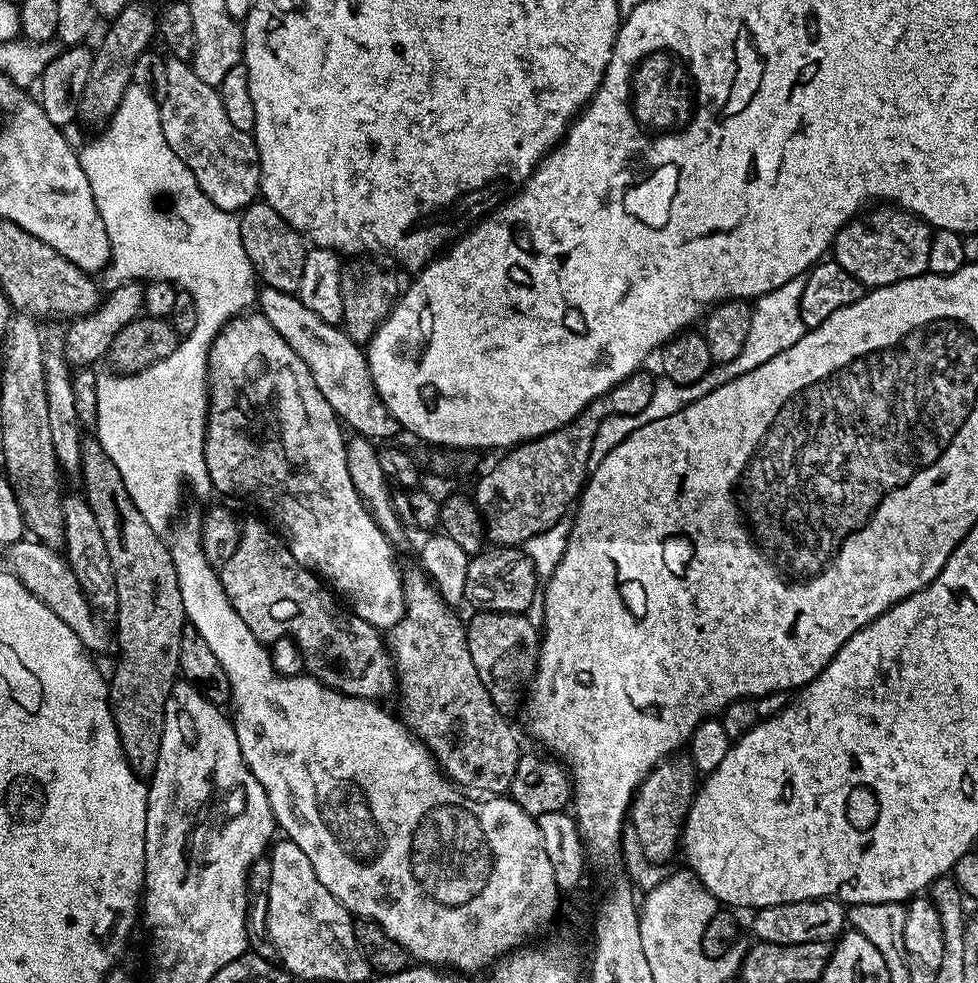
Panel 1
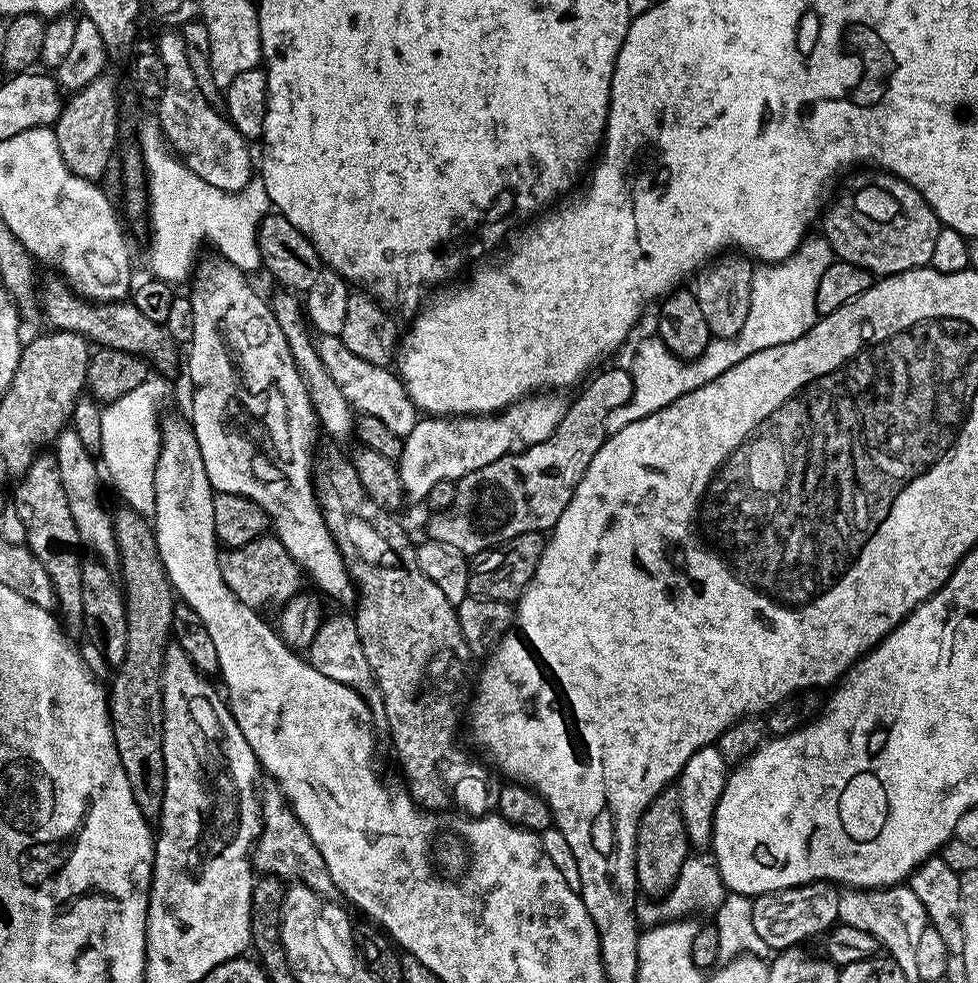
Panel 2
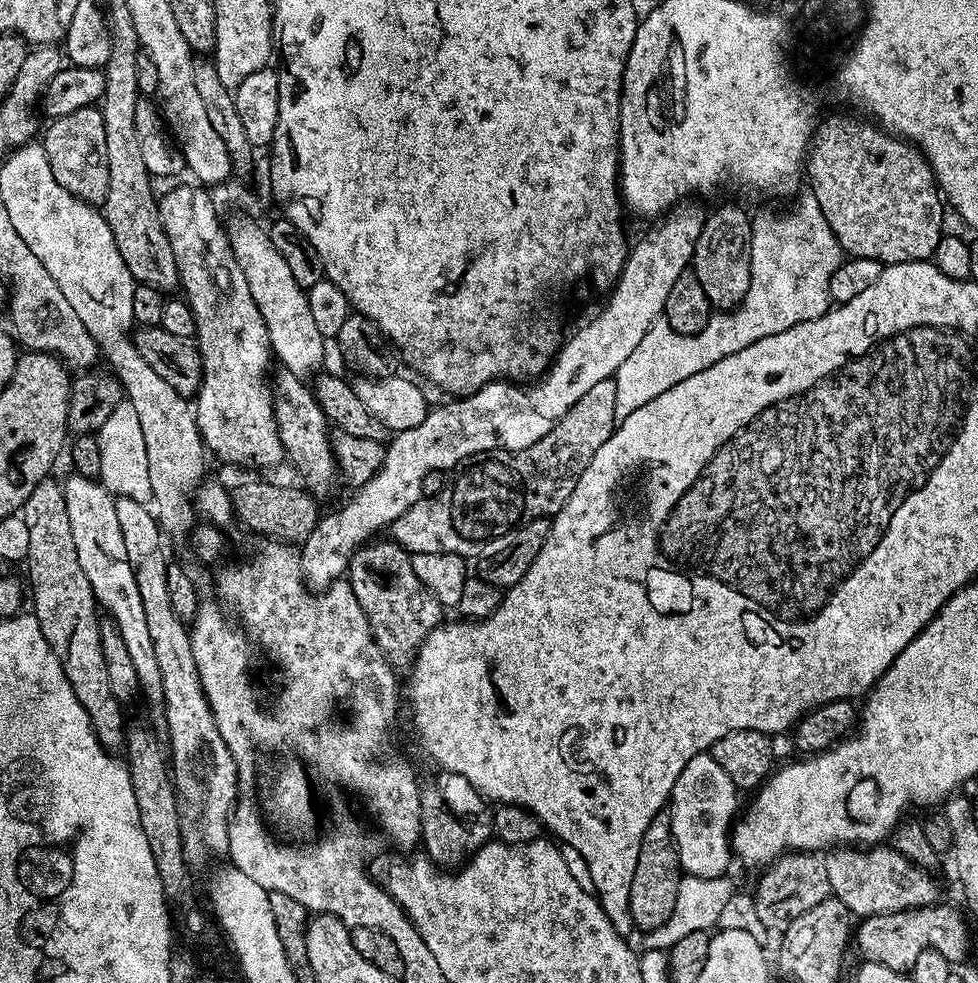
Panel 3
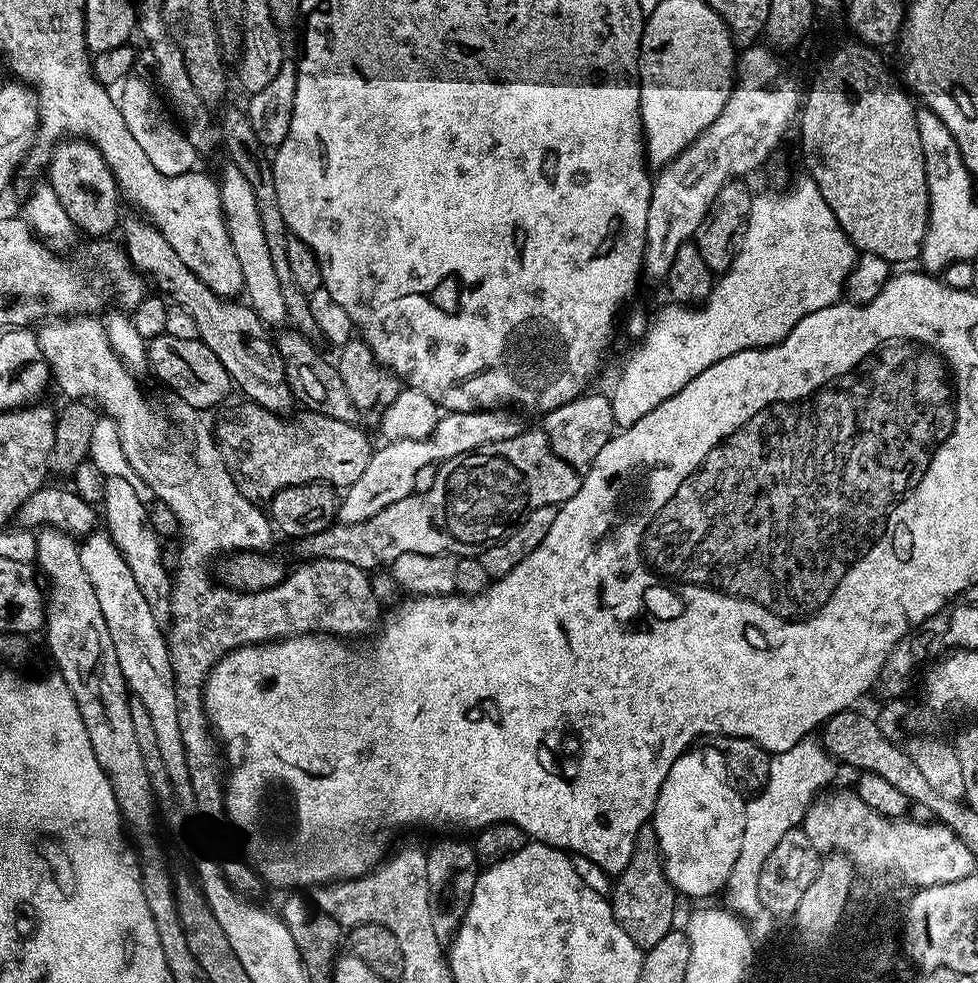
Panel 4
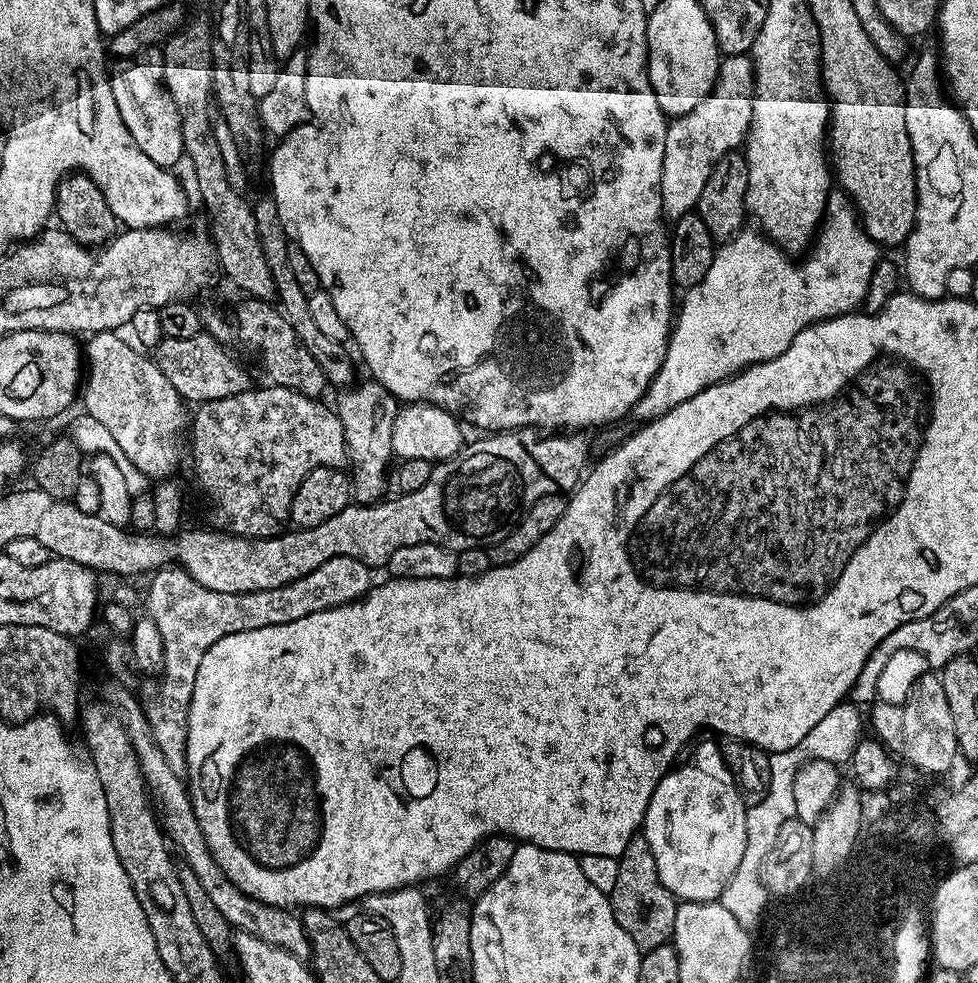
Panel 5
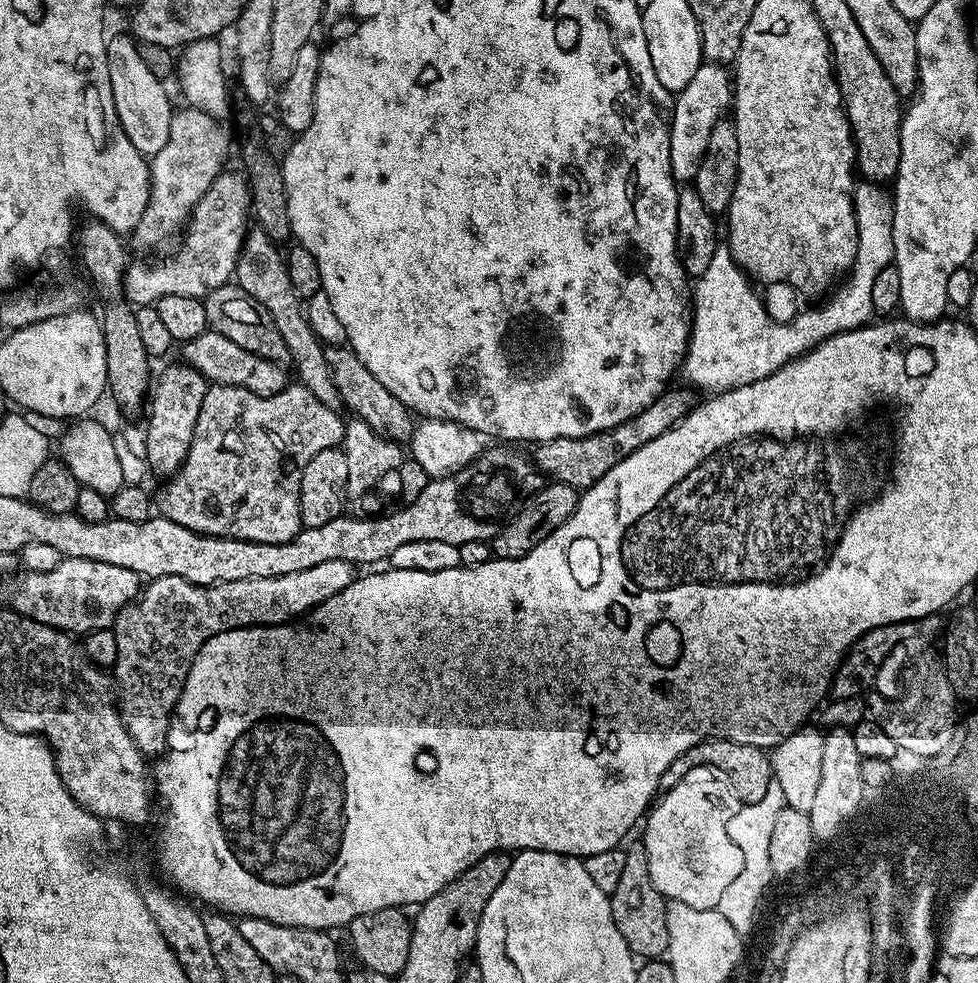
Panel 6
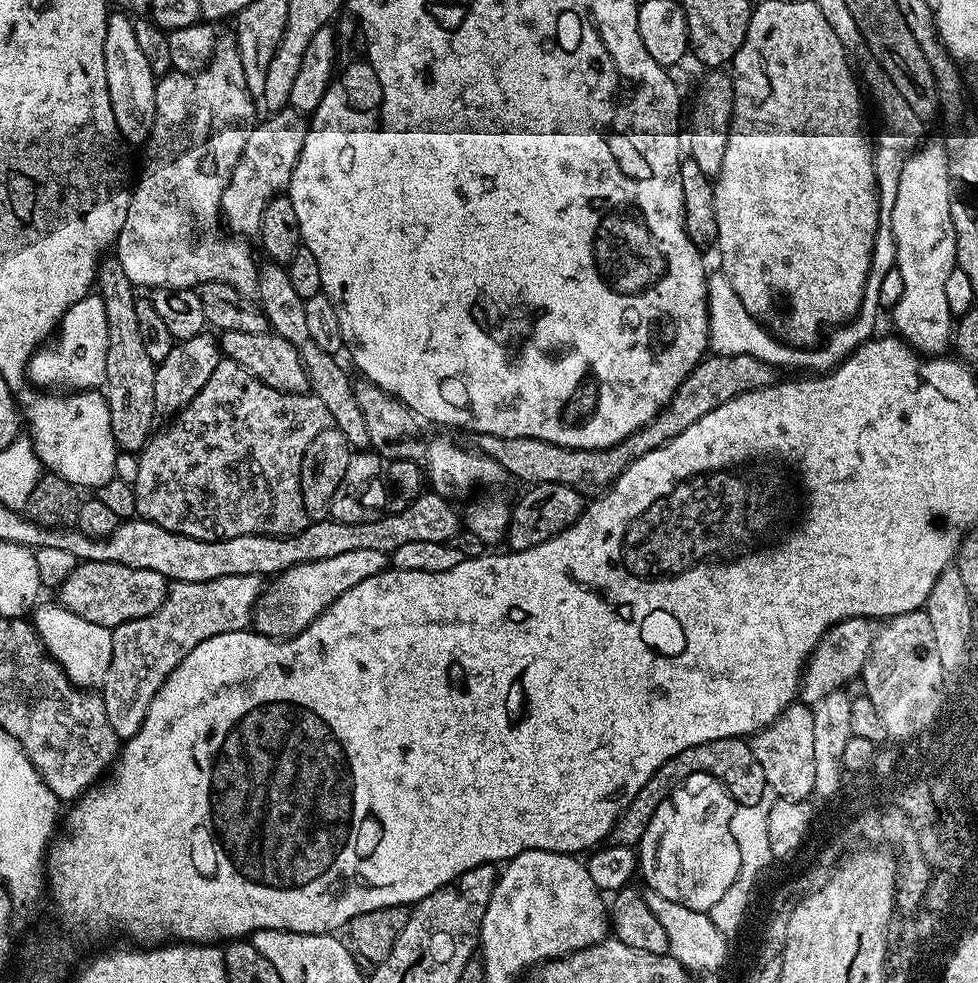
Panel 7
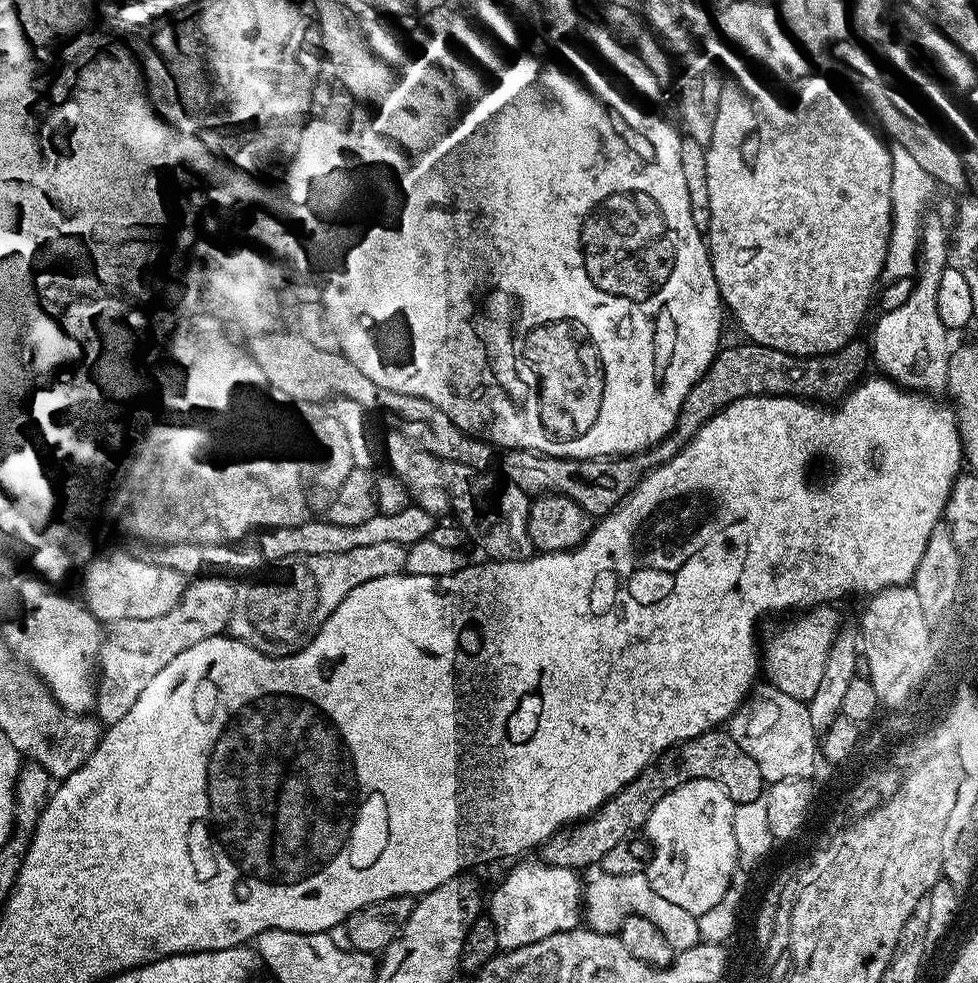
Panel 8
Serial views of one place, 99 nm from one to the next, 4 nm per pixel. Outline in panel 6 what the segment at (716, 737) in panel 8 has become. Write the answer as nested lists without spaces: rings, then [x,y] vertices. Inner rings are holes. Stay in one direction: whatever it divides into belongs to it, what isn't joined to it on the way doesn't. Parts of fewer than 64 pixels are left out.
[[[713,738],[701,740],[699,744],[695,744],[693,748],[686,750],[678,758],[674,758],[674,762],[670,762],[668,769],[662,774],[660,788],[667,790],[678,786],[678,782],[682,782],[682,778],[686,778],[690,770],[703,767],[711,768],[730,778],[732,793],[741,805],[760,802],[773,781],[769,753],[765,749],[758,746],[746,746],[742,742],[733,740]]]

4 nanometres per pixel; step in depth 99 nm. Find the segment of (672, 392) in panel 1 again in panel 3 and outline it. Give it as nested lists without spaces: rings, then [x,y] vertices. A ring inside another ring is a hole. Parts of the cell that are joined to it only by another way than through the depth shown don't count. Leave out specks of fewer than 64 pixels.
[[[804,190],[796,205],[781,216],[776,212],[755,213],[748,249],[750,288],[737,308],[709,316],[704,329],[693,336],[678,334],[663,318],[655,320],[630,358],[618,366],[614,377],[617,421],[630,418],[638,406],[646,406],[658,394],[666,394],[682,378],[690,378],[690,374],[698,374],[698,370],[706,370],[706,366],[714,366],[714,362],[722,362],[722,358],[754,346],[758,338],[782,334],[782,330],[817,320],[828,311],[830,278],[834,278],[834,270],[838,270],[846,253],[834,230],[830,230],[830,222],[826,222],[812,191]]]

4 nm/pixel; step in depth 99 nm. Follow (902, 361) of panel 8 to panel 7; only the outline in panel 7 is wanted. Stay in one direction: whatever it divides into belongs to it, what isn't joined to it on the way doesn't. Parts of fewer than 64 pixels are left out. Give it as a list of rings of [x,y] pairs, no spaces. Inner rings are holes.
[[[943,143],[928,144],[901,163],[898,190],[890,202],[890,234],[896,243],[896,269],[902,274],[902,298],[890,309],[890,316],[899,339],[921,354],[947,353],[954,336],[954,317],[946,303],[946,281],[958,266],[958,242],[950,216],[953,198],[948,150]]]

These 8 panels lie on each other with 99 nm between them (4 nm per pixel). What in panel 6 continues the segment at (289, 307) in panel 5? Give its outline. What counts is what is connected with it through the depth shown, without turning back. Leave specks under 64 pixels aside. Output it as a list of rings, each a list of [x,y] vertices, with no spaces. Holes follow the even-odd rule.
[[[347,346],[325,347],[324,354],[326,366],[330,366],[330,374],[334,378],[334,386],[338,389],[341,405],[345,409],[353,408],[356,411],[353,413],[380,436],[387,436],[389,440],[397,442],[407,441],[414,427],[413,413],[402,402],[398,402],[398,398],[394,398],[394,394],[390,394],[390,390],[386,390],[386,386],[382,386],[382,382],[378,382],[374,374],[370,374],[370,370],[366,370],[362,358],[358,358],[358,354],[354,354]]]

